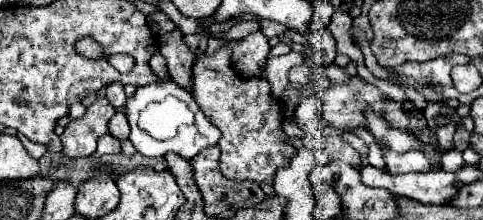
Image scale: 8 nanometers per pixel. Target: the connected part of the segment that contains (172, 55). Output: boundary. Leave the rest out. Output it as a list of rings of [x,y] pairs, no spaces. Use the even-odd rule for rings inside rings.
[[[180,31],[166,33],[160,41],[160,53],[168,61],[168,71],[174,83],[180,83],[180,87],[192,91],[192,69],[196,63],[196,55],[184,45],[182,33]]]

